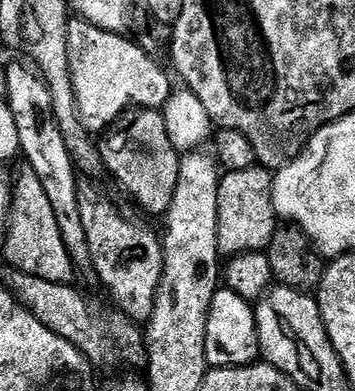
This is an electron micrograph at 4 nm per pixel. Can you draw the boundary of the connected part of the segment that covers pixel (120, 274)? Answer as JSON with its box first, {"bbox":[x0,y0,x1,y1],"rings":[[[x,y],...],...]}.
{"bbox":[78,187,166,317],"rings":[[[83,187],[78,194],[78,205],[90,247],[90,264],[98,271],[103,286],[128,315],[149,317],[166,265],[159,233],[129,220],[98,188]]]}

